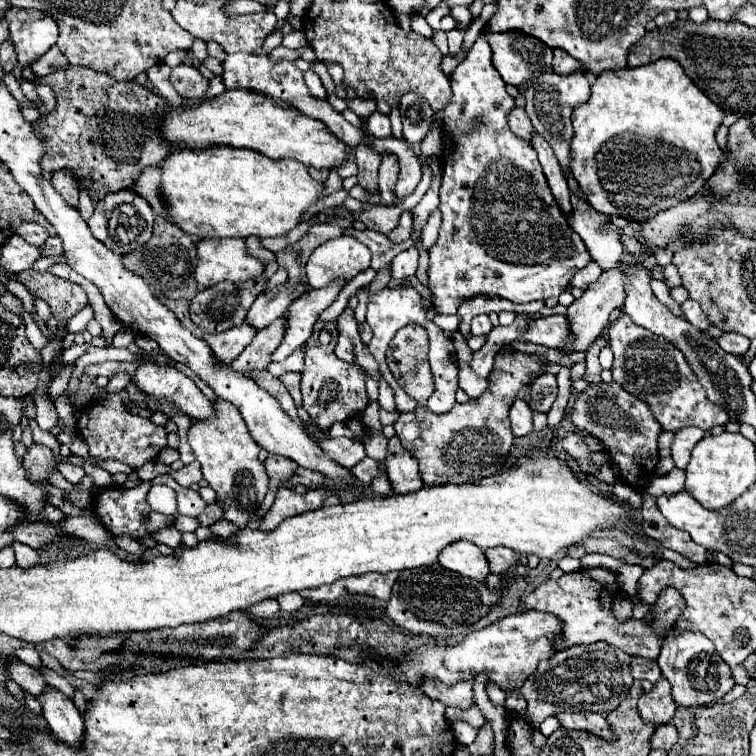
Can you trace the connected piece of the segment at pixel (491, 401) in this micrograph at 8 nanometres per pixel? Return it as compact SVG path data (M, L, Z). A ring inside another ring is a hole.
M498 351L494 357L494 369L488 375L488 389L478 399L466 401L462 405L456 403L448 413L442 415L432 413L424 403L410 413L402 413L394 423L394 429L402 445L418 459L420 477L424 483L462 485L500 473L514 441L508 419L510 405L522 387L530 385L544 373L546 363L548 359L538 353ZM410 433L414 435L410 437Z

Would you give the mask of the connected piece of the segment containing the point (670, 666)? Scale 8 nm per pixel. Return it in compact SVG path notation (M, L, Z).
M670 633L664 639L660 657L656 661L662 669L662 675L672 683L672 699L678 707L700 707L718 703L736 683L730 667L718 657L714 645L708 641L708 637L702 637L702 633Z

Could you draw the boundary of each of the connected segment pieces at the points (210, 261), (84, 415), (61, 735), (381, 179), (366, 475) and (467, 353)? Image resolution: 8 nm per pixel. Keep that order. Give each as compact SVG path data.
M242 237L200 239L196 253L198 265L194 277L204 287L212 287L218 281L240 283L264 273L264 265L246 253Z
M104 403L104 405L86 405L78 413L78 433L90 447L92 457L100 459L118 459L132 469L140 469L146 461L158 457L158 453L166 447L166 431L160 425L154 425L150 419L140 415L132 415L120 403Z
M50 685L36 699L42 705L42 715L48 721L52 733L60 741L78 747L78 741L84 733L84 721L72 699Z
M386 153L378 169L378 189L382 195L382 205L394 205L396 179L398 179L398 159L392 153Z
M362 459L362 461L358 461L350 471L352 471L352 475L356 477L356 479L360 479L364 485L370 485L370 481L374 479L374 475L378 475L378 463L374 461L374 459Z
M454 331L454 333L452 333L452 341L456 349L456 357L458 358L457 360L459 362L465 362L470 364L473 358L473 352L468 347L464 337L462 337L462 333Z

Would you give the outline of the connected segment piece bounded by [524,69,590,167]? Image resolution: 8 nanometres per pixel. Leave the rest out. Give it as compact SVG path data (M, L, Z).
M550 69L542 71L542 73L534 73L526 81L524 97L526 97L526 113L528 113L534 129L540 131L542 137L550 143L560 165L568 167L570 165L570 141L574 135L570 115L576 105L582 105L590 99L590 83L588 83L586 75L582 71L570 73L570 75L558 75Z

